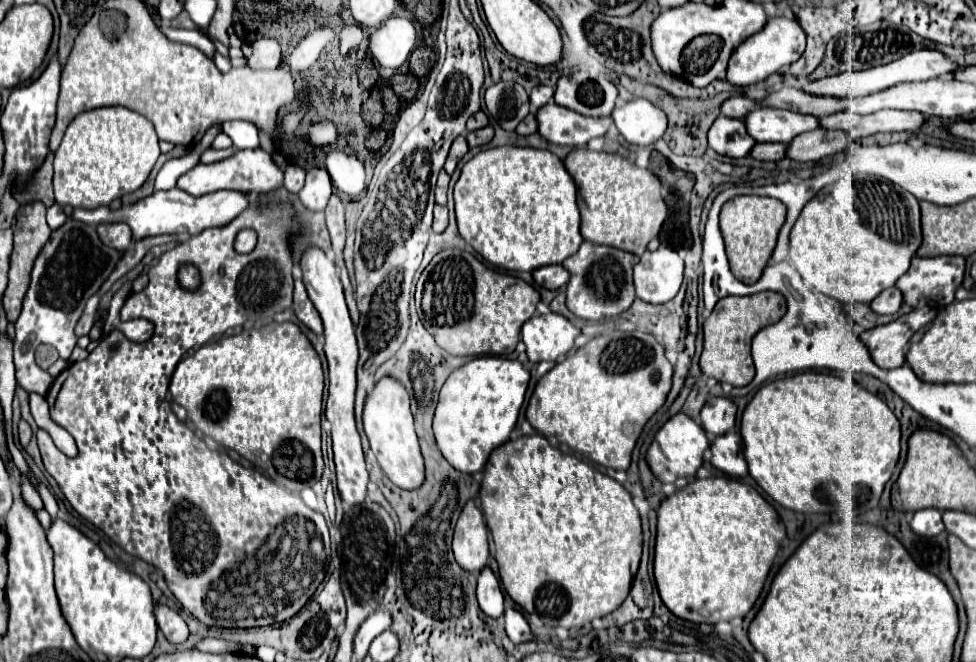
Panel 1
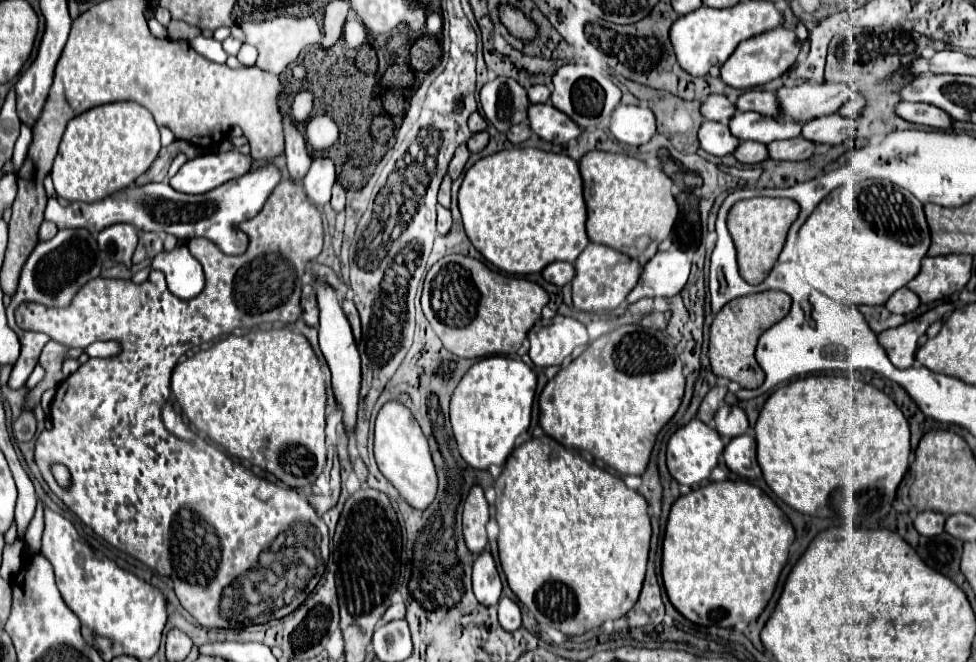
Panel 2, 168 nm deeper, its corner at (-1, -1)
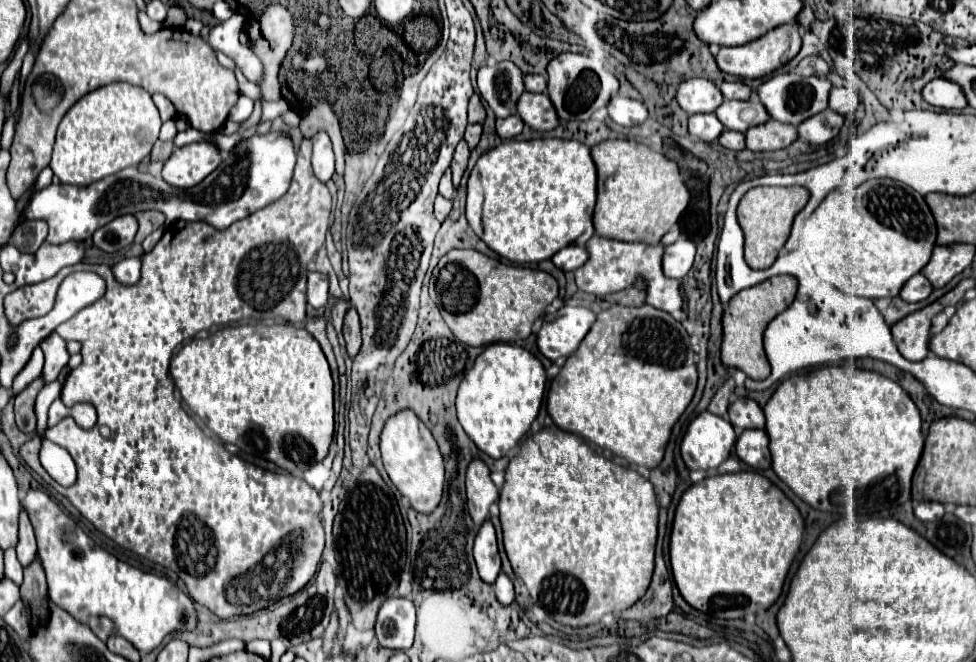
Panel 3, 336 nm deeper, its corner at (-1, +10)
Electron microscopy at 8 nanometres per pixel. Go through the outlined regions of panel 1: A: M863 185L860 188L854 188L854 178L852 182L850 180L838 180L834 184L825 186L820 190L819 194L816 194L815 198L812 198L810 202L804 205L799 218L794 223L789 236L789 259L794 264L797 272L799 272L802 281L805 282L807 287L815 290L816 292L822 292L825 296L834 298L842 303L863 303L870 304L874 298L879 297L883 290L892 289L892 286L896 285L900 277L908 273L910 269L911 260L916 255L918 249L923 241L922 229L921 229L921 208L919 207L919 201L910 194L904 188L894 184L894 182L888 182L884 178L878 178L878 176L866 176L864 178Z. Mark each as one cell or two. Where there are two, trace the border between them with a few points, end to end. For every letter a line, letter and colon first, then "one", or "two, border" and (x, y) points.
A: one

